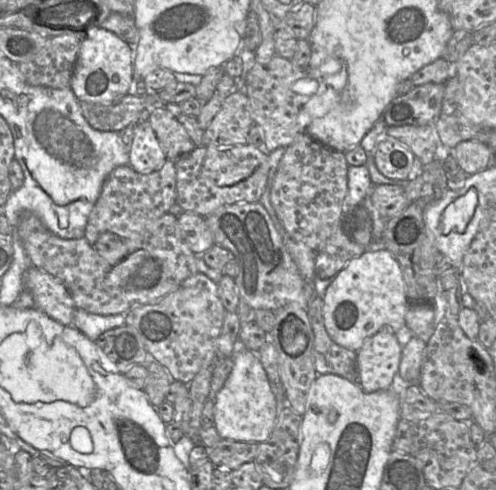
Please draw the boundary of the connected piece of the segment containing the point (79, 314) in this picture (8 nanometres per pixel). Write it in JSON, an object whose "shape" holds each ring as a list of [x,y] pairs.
{"shape":[[[83,309],[73,312],[72,326],[92,341],[105,331],[118,328],[125,324],[125,313],[114,315],[97,315]]]}

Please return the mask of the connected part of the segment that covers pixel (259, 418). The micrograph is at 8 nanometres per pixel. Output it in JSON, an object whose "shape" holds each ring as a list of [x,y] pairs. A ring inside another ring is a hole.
{"shape":[[[238,339],[238,348],[236,349],[236,351],[233,353],[233,360],[234,360],[234,366],[233,369],[228,377],[228,379],[226,380],[224,386],[221,388],[221,390],[215,395],[214,398],[214,403],[215,403],[215,428],[217,429],[220,437],[222,439],[231,439],[231,440],[235,440],[235,441],[240,441],[240,442],[253,442],[253,443],[262,443],[264,441],[266,441],[269,436],[271,435],[273,428],[275,426],[276,420],[277,420],[277,416],[278,416],[278,404],[277,404],[277,399],[276,396],[273,392],[272,389],[272,384],[270,383],[268,376],[266,374],[266,371],[258,357],[258,355],[256,353],[254,353],[253,351],[247,349],[246,347],[244,347]]]}

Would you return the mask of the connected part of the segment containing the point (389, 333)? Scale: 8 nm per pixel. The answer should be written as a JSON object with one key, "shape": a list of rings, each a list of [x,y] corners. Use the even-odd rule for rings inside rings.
{"shape":[[[382,328],[368,337],[357,352],[358,383],[366,393],[389,389],[399,379],[403,346],[391,329]]]}

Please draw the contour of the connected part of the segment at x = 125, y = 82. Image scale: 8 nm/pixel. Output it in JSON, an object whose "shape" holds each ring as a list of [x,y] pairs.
{"shape":[[[94,27],[80,44],[70,88],[80,102],[111,104],[128,93],[136,94],[131,47],[127,41],[104,28]]]}

